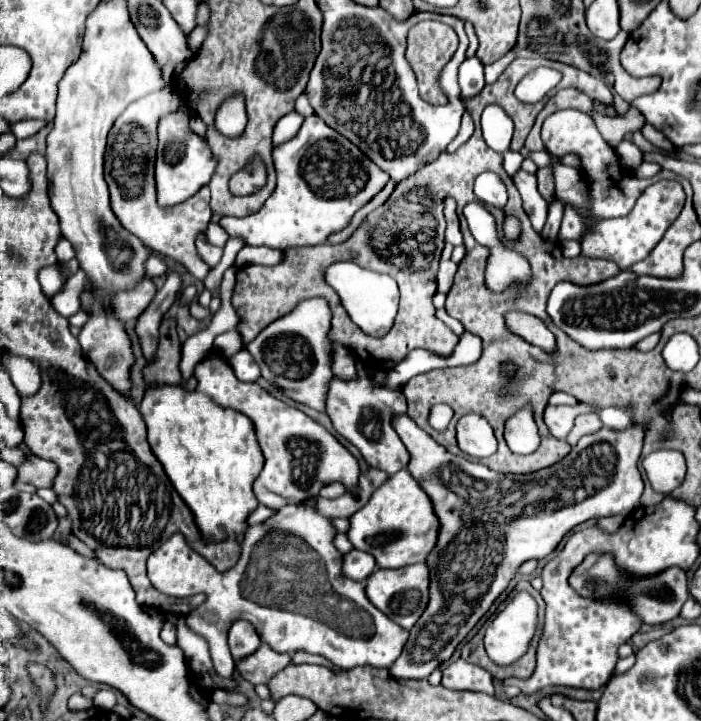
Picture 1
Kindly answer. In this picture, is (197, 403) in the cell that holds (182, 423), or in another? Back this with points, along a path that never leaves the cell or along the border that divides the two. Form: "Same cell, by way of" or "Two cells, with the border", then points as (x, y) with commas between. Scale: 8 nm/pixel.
Same cell, by way of (192, 413)

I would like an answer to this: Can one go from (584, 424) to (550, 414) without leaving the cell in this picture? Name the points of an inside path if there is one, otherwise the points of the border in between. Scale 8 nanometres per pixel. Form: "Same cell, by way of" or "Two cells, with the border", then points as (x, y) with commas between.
Two cells, with the border (566, 440), (566, 438), (569, 436), (569, 433), (572, 431), (572, 428), (574, 427), (575, 419), (579, 415), (597, 412)

